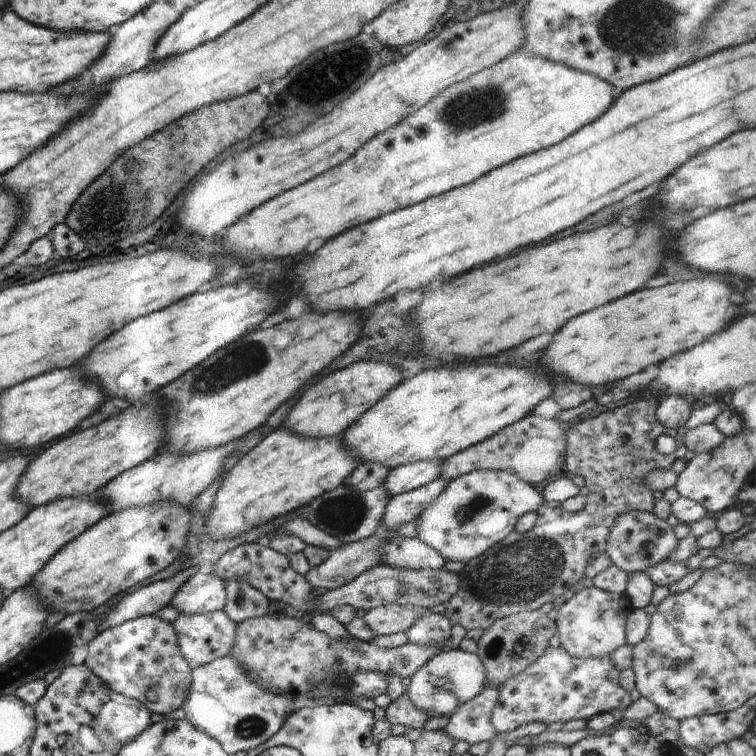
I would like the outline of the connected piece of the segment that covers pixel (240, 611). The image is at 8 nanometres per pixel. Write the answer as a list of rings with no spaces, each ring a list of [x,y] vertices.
[[[232,579],[225,583],[227,594],[223,611],[236,623],[268,612],[270,600],[247,582]]]

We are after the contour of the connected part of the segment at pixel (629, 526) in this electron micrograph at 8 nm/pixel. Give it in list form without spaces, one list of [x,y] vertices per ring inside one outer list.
[[[630,511],[621,514],[608,535],[605,552],[613,564],[628,574],[642,573],[659,562],[666,561],[676,548],[679,538],[675,530],[664,519],[659,519],[653,512]]]

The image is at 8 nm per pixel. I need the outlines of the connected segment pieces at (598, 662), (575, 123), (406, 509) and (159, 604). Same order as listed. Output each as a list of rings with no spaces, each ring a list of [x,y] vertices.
[[[548,647],[544,654],[529,664],[521,673],[509,678],[500,686],[496,704],[491,714],[492,724],[498,733],[508,732],[518,728],[521,724],[545,722],[568,722],[575,718],[590,719],[595,714],[604,714],[611,710],[624,710],[630,703],[630,693],[619,683],[621,671],[614,666],[609,656],[602,658],[581,659],[573,657],[564,647]]]
[[[518,50],[504,60],[450,85],[396,126],[373,136],[342,164],[280,193],[268,200],[268,204],[258,206],[252,212],[252,220],[250,214],[246,214],[240,222],[236,221],[226,230],[224,248],[230,248],[242,262],[276,260],[276,256],[294,258],[316,238],[330,240],[359,224],[470,184],[520,156],[558,144],[578,128],[602,116],[617,94],[610,83],[597,76]]]
[[[438,478],[417,489],[391,497],[381,522],[385,523],[386,529],[396,531],[401,525],[416,521],[422,509],[427,507],[447,484],[448,481]]]
[[[199,567],[181,570],[176,576],[159,579],[152,584],[143,583],[115,599],[114,608],[108,611],[106,620],[99,626],[99,632],[118,626],[126,620],[135,619],[142,615],[156,614],[165,606],[171,604],[172,597],[178,589],[193,575]]]

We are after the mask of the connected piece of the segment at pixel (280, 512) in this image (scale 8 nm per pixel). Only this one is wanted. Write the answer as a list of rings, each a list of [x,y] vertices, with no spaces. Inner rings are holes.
[[[286,428],[274,429],[254,448],[251,448],[225,474],[221,487],[217,490],[212,510],[207,518],[207,529],[212,540],[238,538],[249,530],[266,524],[274,518],[280,518],[300,506],[310,504],[326,491],[334,490],[344,484],[346,477],[357,467],[359,460],[343,445],[342,436],[329,439],[311,439],[289,431]]]

